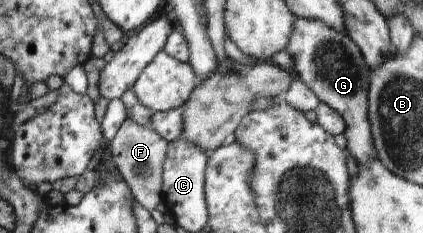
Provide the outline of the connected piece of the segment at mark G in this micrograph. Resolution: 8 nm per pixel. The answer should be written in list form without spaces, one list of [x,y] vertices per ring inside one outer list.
[[[296,18],[293,33],[284,51],[292,56],[294,66],[291,71],[294,76],[304,81],[321,102],[343,117],[346,123],[344,136],[348,143],[347,152],[356,159],[358,165],[365,165],[371,159],[377,158],[371,137],[371,125],[367,119],[367,91],[371,68],[347,32],[335,31],[323,21]]]

